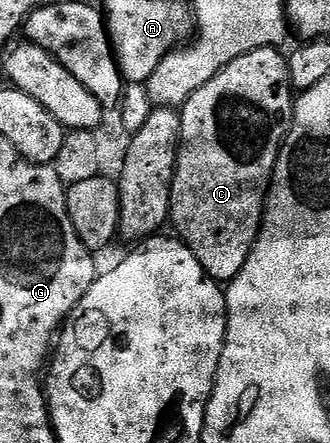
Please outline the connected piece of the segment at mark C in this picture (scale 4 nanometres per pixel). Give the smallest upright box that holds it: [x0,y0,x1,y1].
[169,48,295,282]

